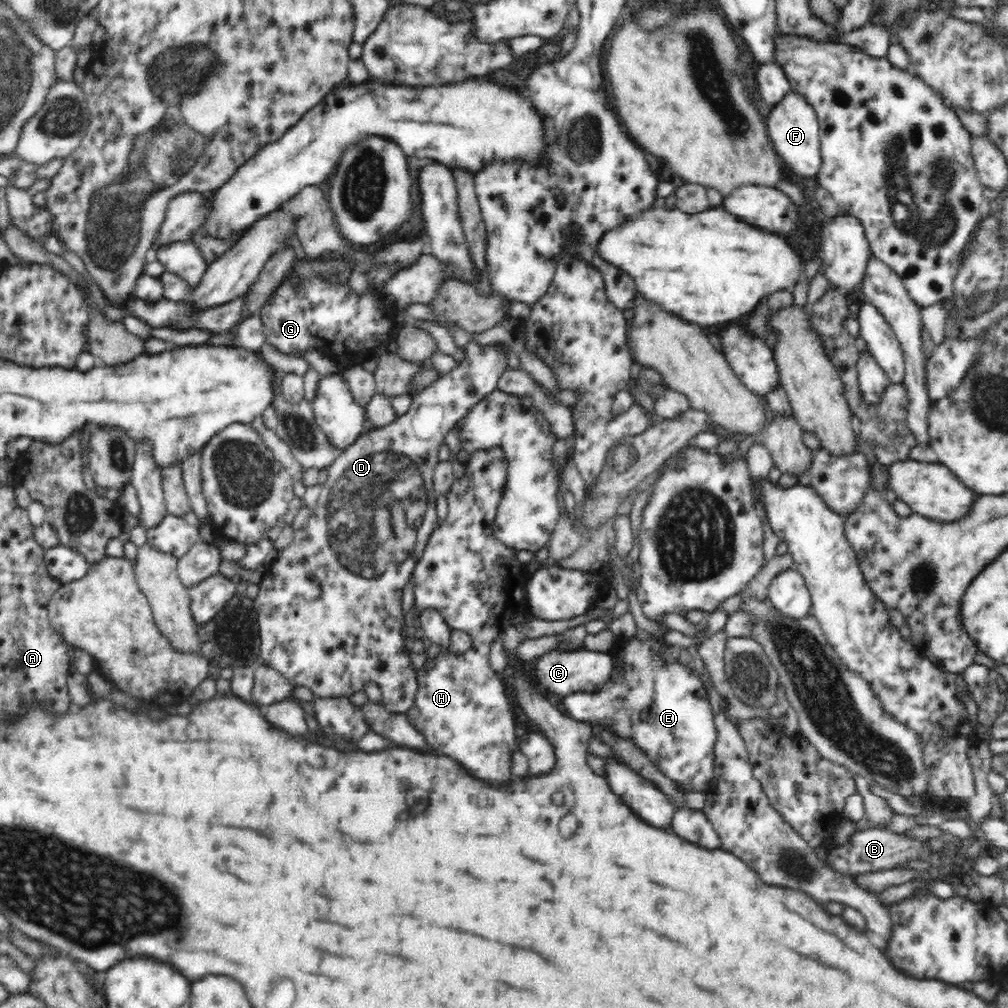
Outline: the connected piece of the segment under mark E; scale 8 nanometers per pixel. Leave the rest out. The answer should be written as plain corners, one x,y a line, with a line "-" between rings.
630,638
624,646
624,674
618,670
611,674
602,690
592,692
572,692
561,697
566,714
578,721
591,722
593,726
609,726
609,730
622,738
632,738
648,756
658,764
658,769
666,778
672,779
684,793
688,790
704,790
713,780
715,772
714,744
716,742
716,727
714,713
708,700
706,689
702,685
696,671
686,665
662,664
656,656
662,650
659,642
639,642

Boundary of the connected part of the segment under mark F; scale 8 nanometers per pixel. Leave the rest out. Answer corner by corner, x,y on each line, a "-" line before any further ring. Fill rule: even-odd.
791,91
781,102
773,105
767,119
767,133
783,165
789,166
798,176
816,177
823,162
820,150
819,119
814,107
803,96

